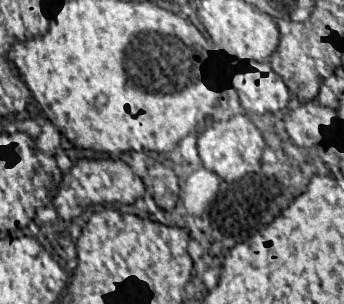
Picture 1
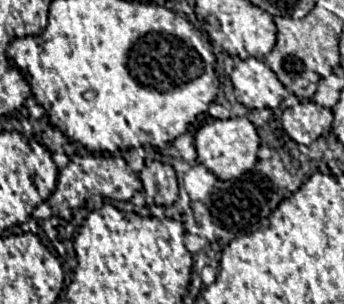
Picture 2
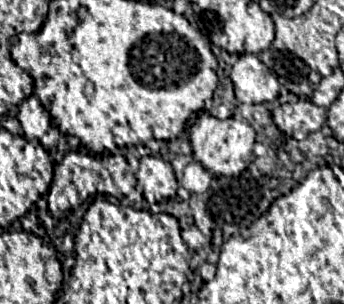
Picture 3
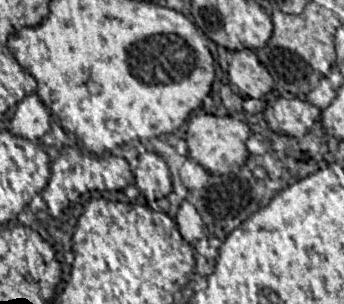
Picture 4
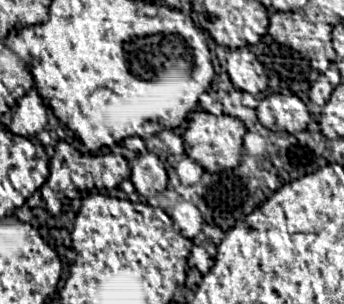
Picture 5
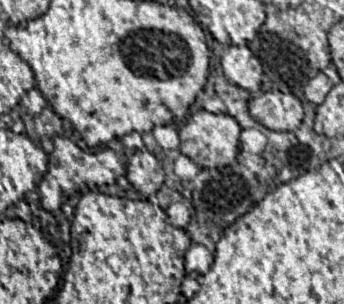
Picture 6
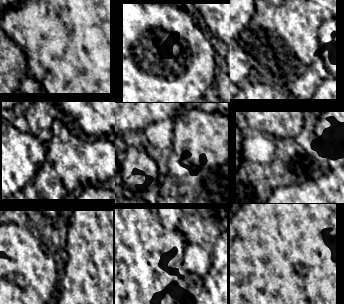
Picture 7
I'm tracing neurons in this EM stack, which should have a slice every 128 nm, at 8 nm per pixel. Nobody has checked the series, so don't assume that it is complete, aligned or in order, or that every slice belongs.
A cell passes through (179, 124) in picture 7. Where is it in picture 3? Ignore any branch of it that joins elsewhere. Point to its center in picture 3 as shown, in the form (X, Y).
(225, 146)

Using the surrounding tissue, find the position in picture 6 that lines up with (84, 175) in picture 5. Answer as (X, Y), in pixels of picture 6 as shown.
(84, 175)

